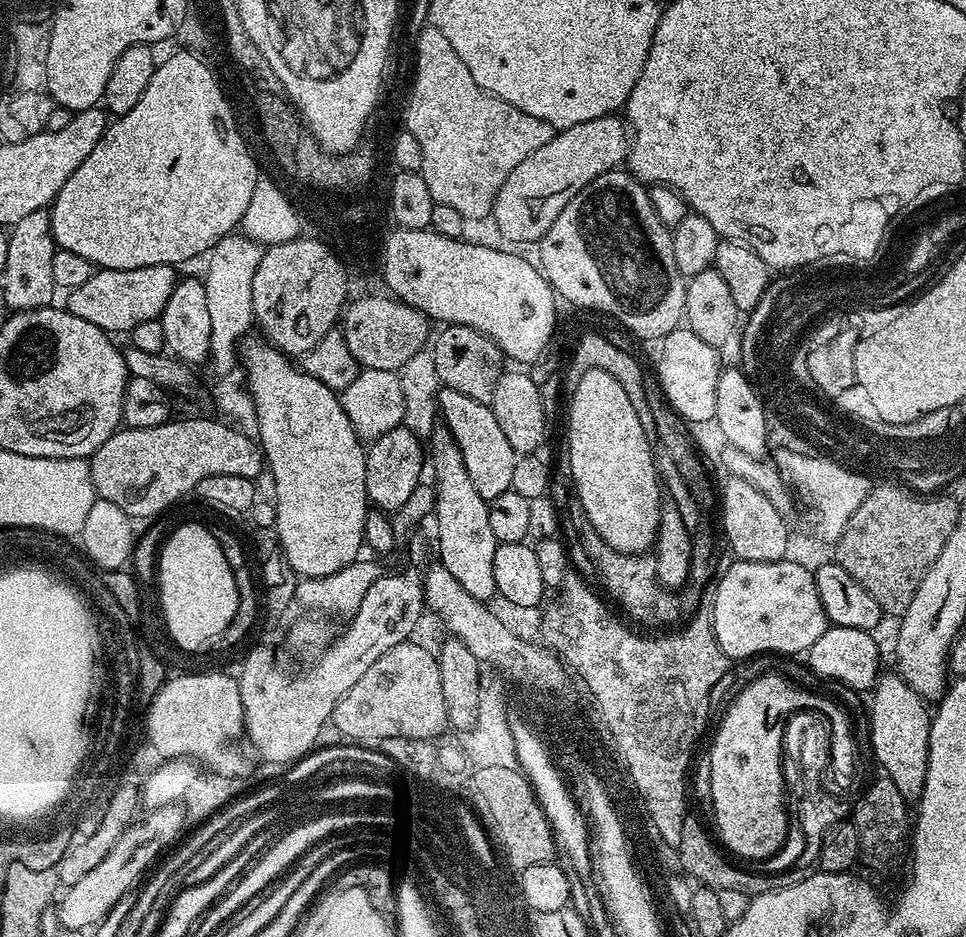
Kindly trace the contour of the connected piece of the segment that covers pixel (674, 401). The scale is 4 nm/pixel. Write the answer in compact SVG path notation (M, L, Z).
M686 326L675 328L659 341L655 375L674 410L678 410L678 414L689 425L715 421L718 378L722 374L720 355L718 349L702 342L702 338L698 338L698 334L694 334Z

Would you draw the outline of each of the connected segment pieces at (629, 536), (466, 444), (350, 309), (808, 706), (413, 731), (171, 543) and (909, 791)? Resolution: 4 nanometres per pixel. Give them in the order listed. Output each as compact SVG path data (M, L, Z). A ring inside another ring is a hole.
M597 368L581 371L579 376L580 381L572 392L572 405L568 408L568 468L576 487L575 499L582 502L586 518L611 548L619 552L647 553L657 543L662 527L662 483L649 433L644 424L638 422L638 414L618 378Z
M441 387L436 395L436 406L443 427L452 431L458 450L462 450L462 462L466 462L466 470L478 494L486 501L498 498L498 494L509 491L514 482L514 466L518 454L510 446L506 434L502 434L502 426L498 426L498 418L494 418L491 407L482 402L474 402L467 394L458 394L458 390Z
M370 294L362 297L361 300L354 300L343 309L342 331L350 354L361 369L373 368L396 372L415 354L423 351L429 343L430 321L417 308L411 308L410 305L392 296L382 300L376 294Z
M769 674L750 682L738 698L723 716L719 717L720 729L716 732L716 737L712 740L712 752L707 753L710 762L710 786L712 787L712 816L716 820L716 828L720 831L719 843L736 856L741 856L744 860L759 862L774 855L781 847L788 836L789 813L786 807L786 793L784 780L783 762L783 736L784 725L788 723L789 717L799 711L826 714L830 718L830 728L832 734L832 759L831 767L840 776L848 776L852 772L852 767L858 761L858 749L852 738L852 729L844 711L834 703L830 703L821 696L816 696L813 692L807 692L804 688L798 688L791 684L782 676Z
M411 640L406 643L399 643L398 646L391 647L381 658L358 678L355 688L343 696L338 702L338 706L332 711L331 723L335 724L341 734L352 742L367 742L370 738L396 738L397 736L404 736L408 740L430 740L445 731L448 723L448 715L446 714L446 702L442 698L442 678L440 670L440 662L437 655L432 653L424 646L416 644L417 641Z
M184 524L181 528L171 529L170 535L164 540L162 547L158 552L158 583L160 582L160 594L158 594L159 602L168 604L168 612L163 617L168 619L168 625L172 630L176 631L176 640L180 640L184 644L184 648L193 648L194 642L199 640L208 640L211 633L218 631L218 626L222 626L229 618L234 618L235 611L238 610L239 592L236 589L235 574L226 562L226 557L222 552L222 548L215 540L215 534L211 527L203 528L200 524Z
M898 674L881 675L877 679L876 687L871 689L870 723L872 725L872 756L881 764L883 775L889 776L898 786L898 790L909 802L919 801L924 783L926 782L926 766L928 765L928 743L930 742L930 726L932 717L929 705Z

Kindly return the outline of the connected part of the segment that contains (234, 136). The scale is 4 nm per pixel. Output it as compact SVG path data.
M188 50L181 51L166 57L165 60L163 57L157 63L154 78L150 78L150 86L146 86L142 98L138 98L138 106L134 106L134 110L130 110L125 116L115 117L109 123L98 146L94 146L94 150L90 150L86 162L82 162L82 166L78 166L78 170L74 170L74 174L70 174L70 178L66 178L66 186L62 186L62 190L58 190L55 200L50 205L52 237L56 240L57 248L65 248L73 251L74 254L82 254L82 258L89 260L97 269L138 270L142 266L162 266L163 264L181 266L180 264L194 259L195 256L203 257L211 252L215 244L223 236L229 235L246 214L250 196L254 193L258 179L257 157L247 153L245 137L238 127L237 117L232 117L232 108L228 105L223 90L220 89L219 82L221 83L221 81L218 79L217 73L211 67L208 69L206 66L208 64L199 56L193 55Z

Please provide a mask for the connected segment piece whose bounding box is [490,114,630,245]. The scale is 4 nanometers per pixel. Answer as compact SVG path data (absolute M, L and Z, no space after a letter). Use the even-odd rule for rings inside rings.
M619 115L603 116L602 118L590 118L590 122L578 122L578 126L557 131L556 137L546 146L534 150L530 158L518 162L514 170L510 170L510 178L502 182L502 186L496 195L496 201L492 207L491 223L496 223L496 228L508 240L516 244L535 245L544 237L546 230L554 226L554 218L562 214L562 210L570 203L578 193L584 189L594 178L602 174L619 169L625 163L630 132L625 121Z

